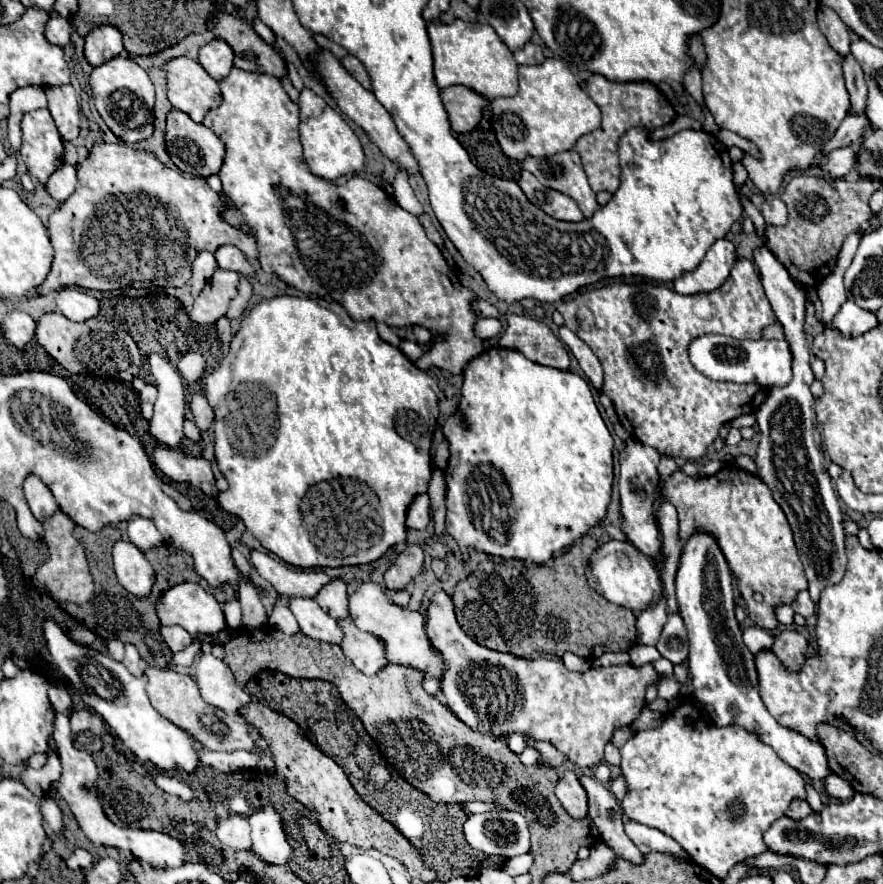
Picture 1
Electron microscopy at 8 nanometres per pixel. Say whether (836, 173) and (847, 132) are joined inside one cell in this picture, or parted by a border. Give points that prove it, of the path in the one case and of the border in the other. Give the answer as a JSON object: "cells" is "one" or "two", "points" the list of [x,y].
{"cells":"two","points":[[817,164],[819,164],[820,159],[822,159],[822,157],[824,157],[826,153],[831,153],[834,149],[854,146]]}

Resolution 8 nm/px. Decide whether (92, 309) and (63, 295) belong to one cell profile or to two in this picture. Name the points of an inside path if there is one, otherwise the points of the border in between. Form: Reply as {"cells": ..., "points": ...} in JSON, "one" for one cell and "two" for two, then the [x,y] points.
{"cells":"one","points":[[78,307]]}

